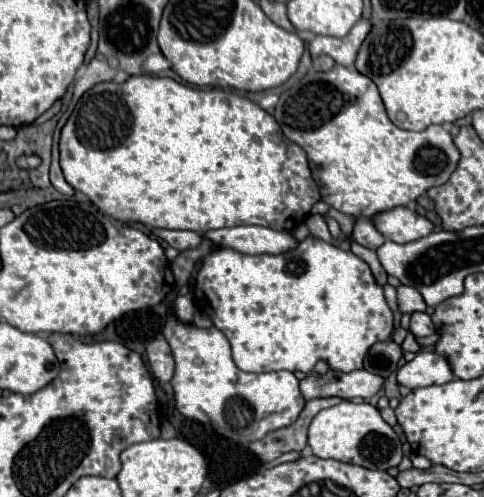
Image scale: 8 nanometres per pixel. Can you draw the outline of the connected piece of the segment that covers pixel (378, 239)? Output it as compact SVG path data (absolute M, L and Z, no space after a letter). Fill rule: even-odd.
M367 217L357 219L349 239L363 245L363 247L367 247L367 249L379 249L385 243L385 237L375 229L375 225Z

